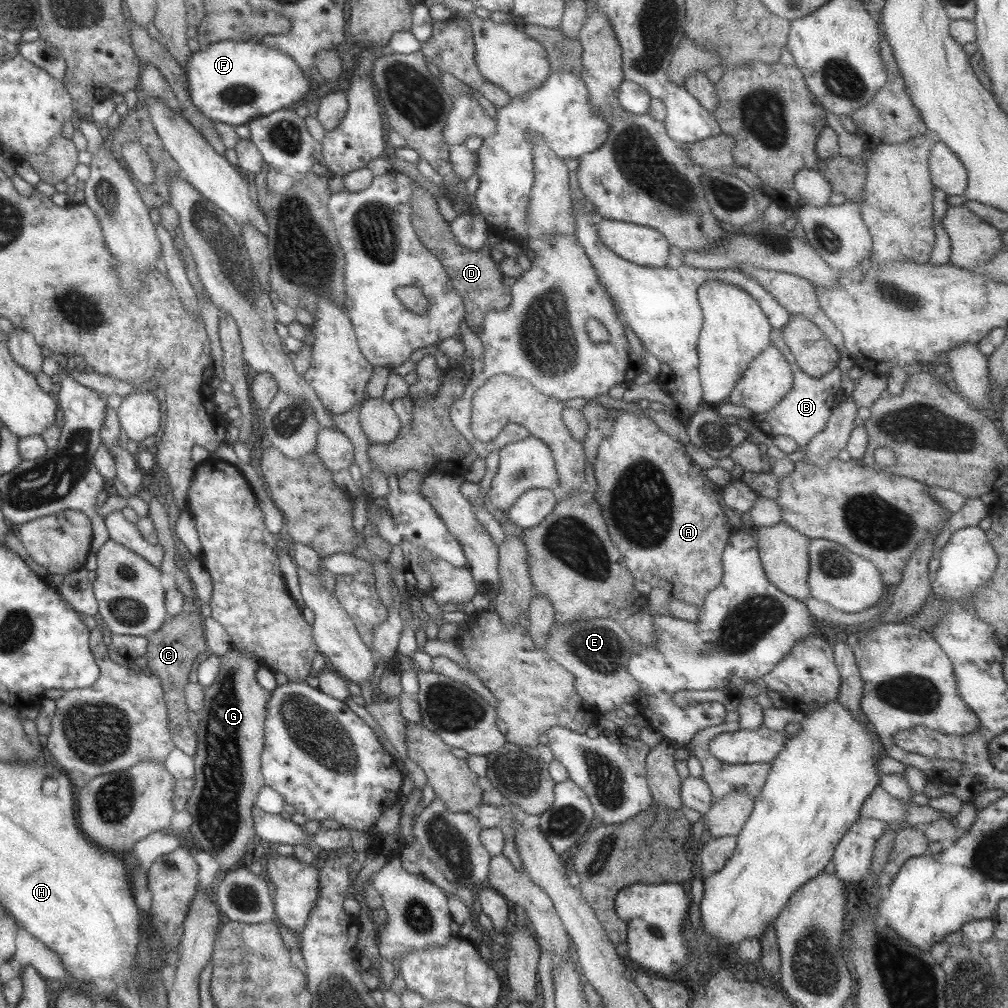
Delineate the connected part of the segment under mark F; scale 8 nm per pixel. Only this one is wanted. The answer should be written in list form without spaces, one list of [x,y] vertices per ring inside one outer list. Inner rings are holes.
[[[254,40],[219,41],[208,44],[191,53],[184,70],[187,75],[187,92],[193,105],[212,121],[231,126],[248,124],[250,120],[265,116],[275,110],[292,108],[303,99],[303,95],[310,87],[316,87],[313,80],[299,69],[299,65],[287,53],[269,48]]]

